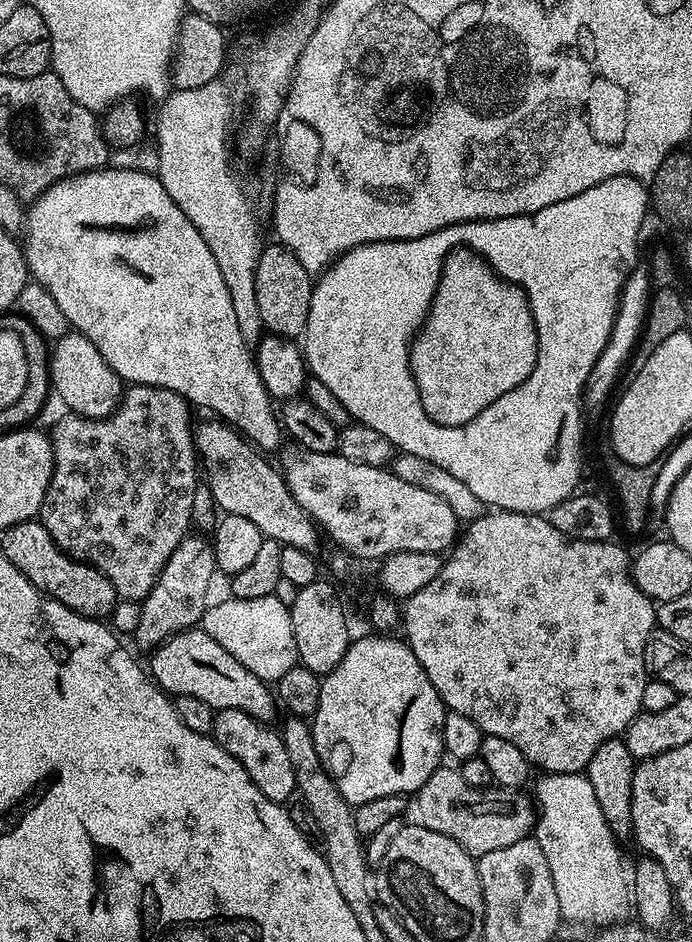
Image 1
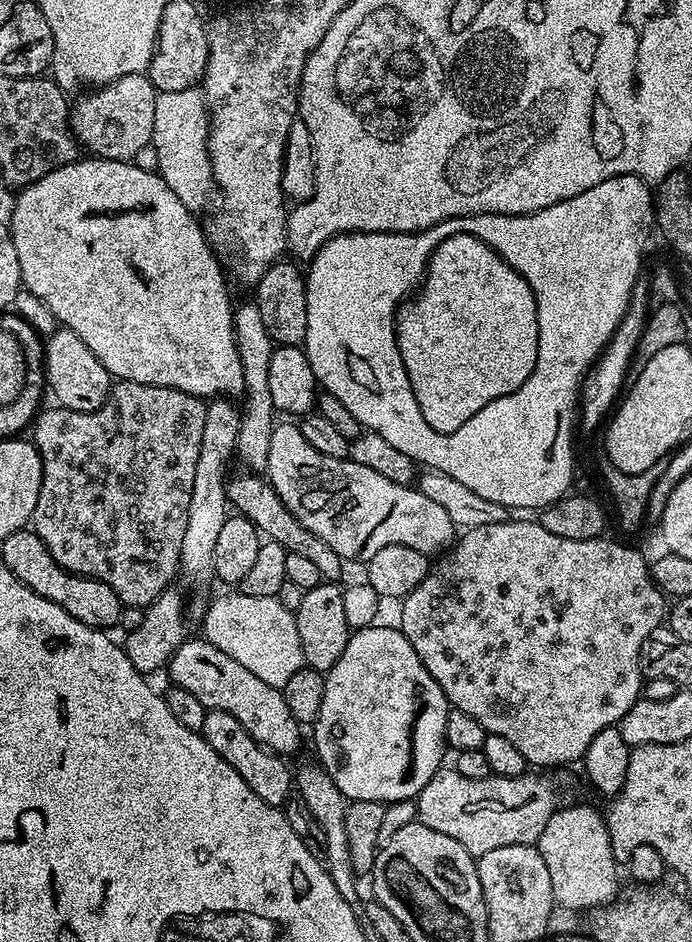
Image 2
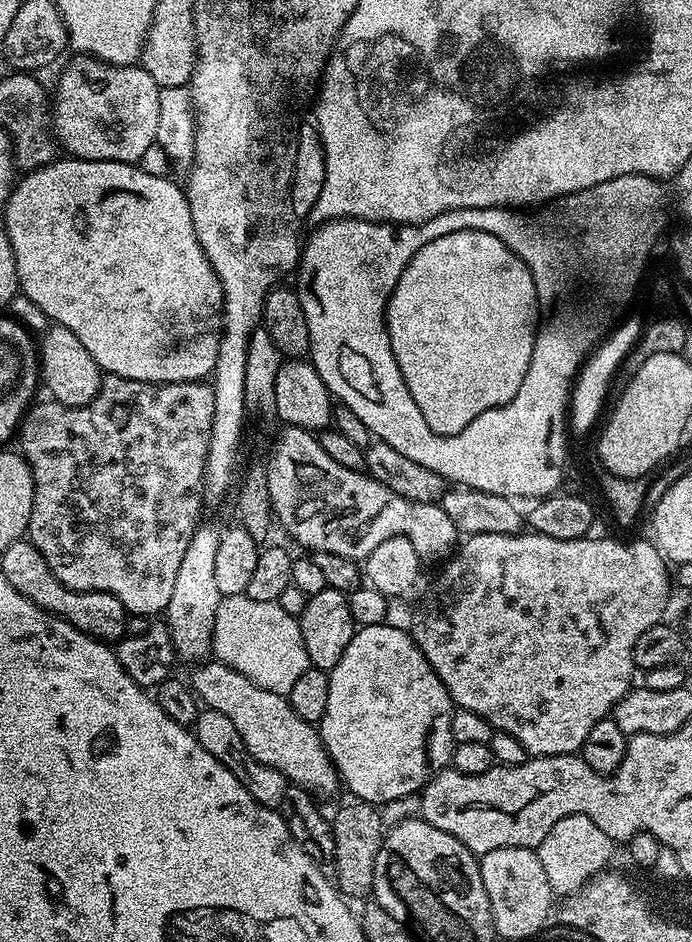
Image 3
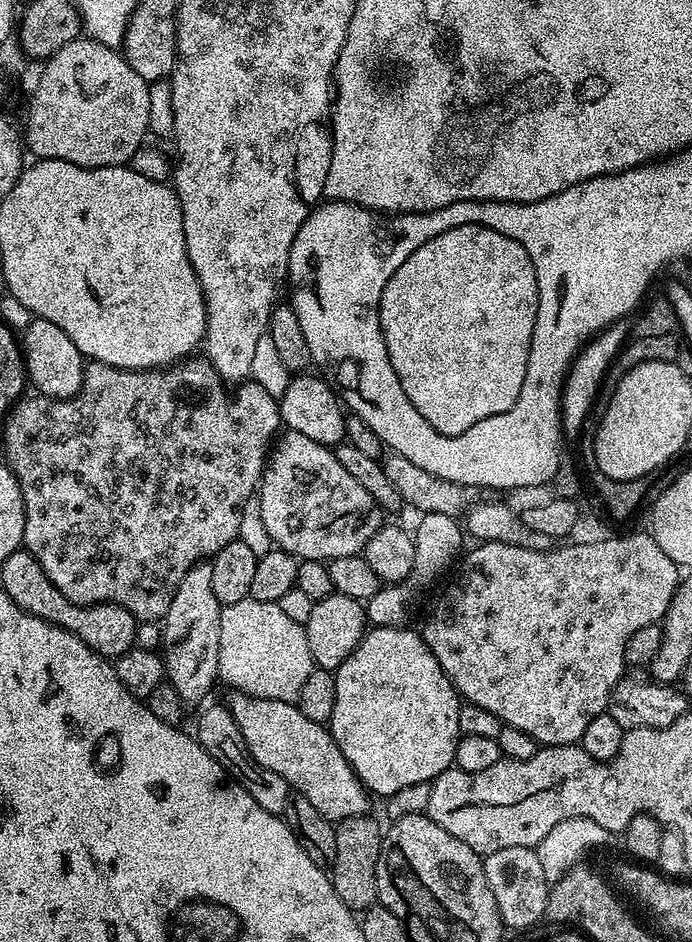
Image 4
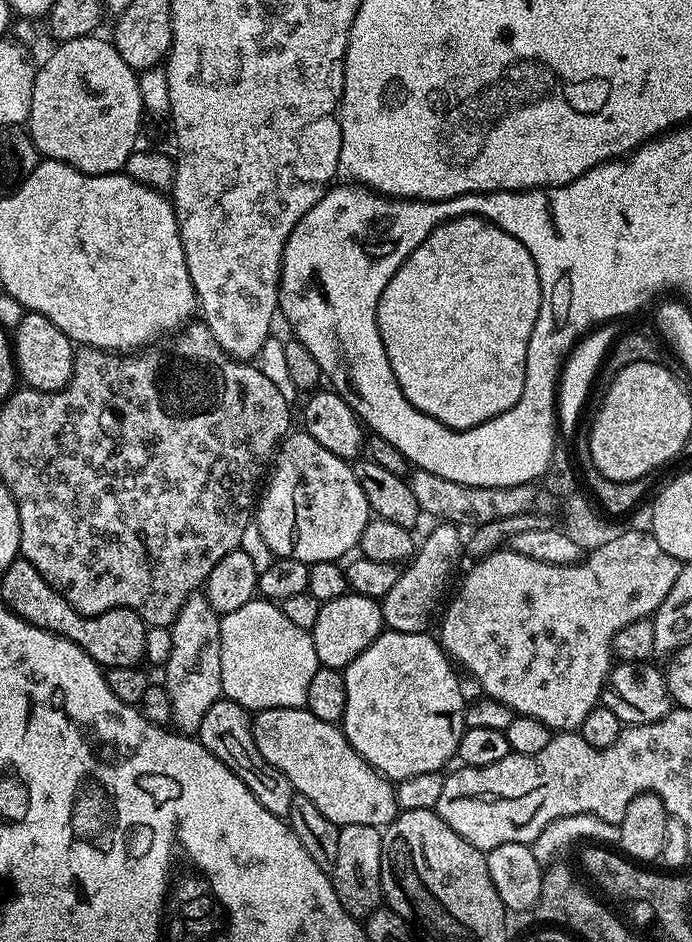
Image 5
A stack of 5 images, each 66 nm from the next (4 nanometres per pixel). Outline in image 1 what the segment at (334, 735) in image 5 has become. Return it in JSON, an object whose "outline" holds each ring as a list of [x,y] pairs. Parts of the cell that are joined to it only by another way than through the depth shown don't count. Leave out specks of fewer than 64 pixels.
{"outline":[[[203,630],[177,632],[151,653],[150,675],[165,693],[173,697],[193,696],[214,709],[242,710],[256,720],[272,722],[278,712],[278,700],[273,689],[259,680],[234,654],[226,654],[210,634]]]}

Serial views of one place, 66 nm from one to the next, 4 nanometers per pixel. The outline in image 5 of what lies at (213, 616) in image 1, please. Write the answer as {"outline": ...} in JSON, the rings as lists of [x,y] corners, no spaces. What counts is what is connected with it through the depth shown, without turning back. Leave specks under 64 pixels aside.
{"outline":[[[254,598],[238,610],[220,616],[222,646],[222,693],[245,710],[261,708],[303,708],[310,681],[321,668],[314,654],[312,633],[294,626],[280,606],[271,600]]]}

